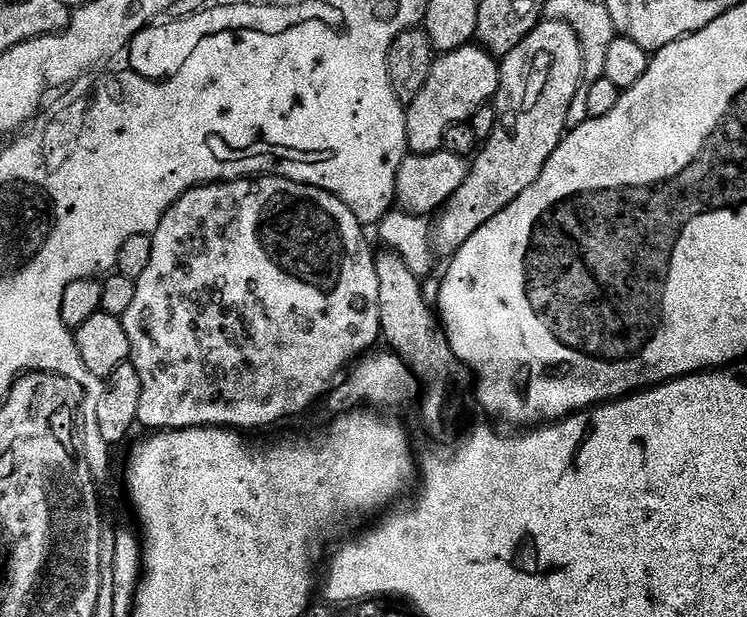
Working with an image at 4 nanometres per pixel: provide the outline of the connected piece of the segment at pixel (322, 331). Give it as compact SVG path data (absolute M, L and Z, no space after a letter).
M281 176L222 180L219 184L204 184L201 188L191 188L189 192L182 194L178 202L174 202L174 206L166 210L166 214L158 222L158 230L151 235L154 251L150 254L150 262L145 272L135 281L134 302L122 318L126 338L130 338L130 362L134 370L138 370L138 378L142 382L142 402L138 406L139 423L152 428L148 430L245 430L244 428L268 428L279 420L302 415L324 391L325 395L333 387L337 377L353 361L371 353L381 339L378 270L375 255L369 252L368 256L367 246L360 244L364 232L365 229L358 222L358 218L354 218L354 214L334 194Z

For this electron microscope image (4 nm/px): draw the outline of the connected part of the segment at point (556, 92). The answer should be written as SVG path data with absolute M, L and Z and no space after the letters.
M541 19L540 25L526 39L518 42L518 46L510 50L510 54L506 54L500 60L500 85L494 97L496 105L494 134L490 134L490 138L483 141L482 147L471 161L466 182L462 182L462 186L454 190L454 194L439 213L440 221L435 221L434 248L440 256L441 254L444 258L455 256L456 251L474 233L482 230L486 222L490 222L490 218L494 218L503 208L510 206L510 202L514 202L518 194L522 194L538 179L546 162L566 135L570 102L574 102L574 94L582 91L583 84L582 46L578 42L578 34L574 34L574 30L570 30L566 22Z

